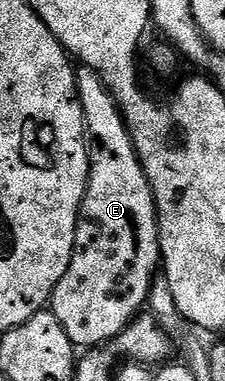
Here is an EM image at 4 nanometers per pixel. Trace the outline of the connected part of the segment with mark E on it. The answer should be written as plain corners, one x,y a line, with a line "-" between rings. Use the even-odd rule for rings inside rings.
91,68
78,69
77,83
91,157
91,177
79,211
75,249
71,255
69,270
65,270
65,278
57,282
51,295
49,310
57,318
57,322
61,322
65,334
69,334
76,349
94,350
115,340
117,334
121,334
125,326
132,324
148,303
151,281
161,268
159,212
155,208
155,192
149,186
149,178
133,146
133,138
123,121
123,111
115,97

